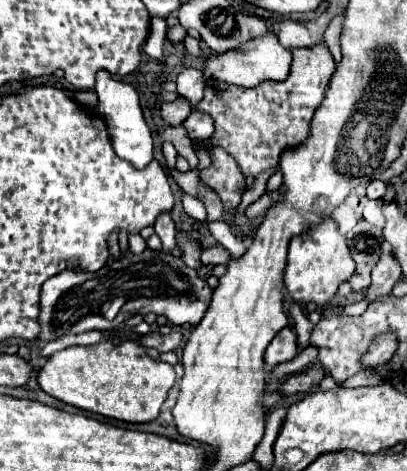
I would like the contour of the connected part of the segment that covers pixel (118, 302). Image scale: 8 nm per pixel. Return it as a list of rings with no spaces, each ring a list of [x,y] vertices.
[[[144,250],[142,254],[128,254],[94,274],[64,270],[58,276],[52,276],[42,286],[40,294],[40,340],[50,342],[64,334],[80,334],[88,330],[110,332],[120,328],[134,314],[148,312],[166,316],[176,326],[196,326],[208,310],[208,304],[212,302],[210,298],[212,288],[196,270],[166,252]]]

